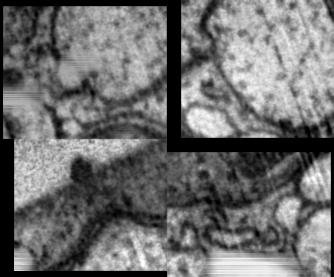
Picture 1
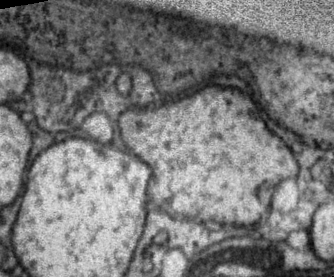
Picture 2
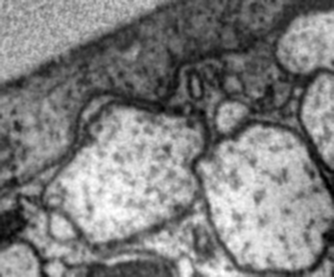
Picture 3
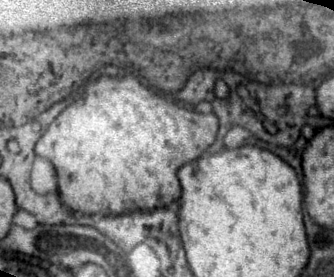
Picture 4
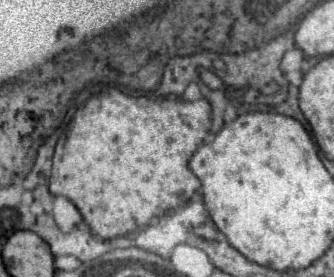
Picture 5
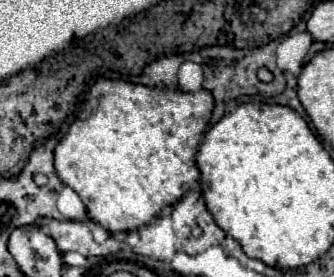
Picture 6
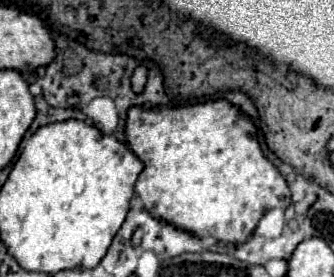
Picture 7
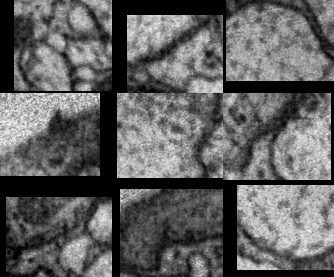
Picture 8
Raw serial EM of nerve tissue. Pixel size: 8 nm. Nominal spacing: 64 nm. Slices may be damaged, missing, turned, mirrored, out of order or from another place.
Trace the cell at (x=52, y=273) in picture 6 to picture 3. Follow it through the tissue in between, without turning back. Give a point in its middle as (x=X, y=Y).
(x=18, y=268)

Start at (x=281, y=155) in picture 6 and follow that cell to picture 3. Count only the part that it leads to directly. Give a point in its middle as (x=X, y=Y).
(x=273, y=212)

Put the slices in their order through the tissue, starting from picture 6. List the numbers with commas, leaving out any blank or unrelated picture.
6, 8, 1, 5, 4, 2, 7, 3

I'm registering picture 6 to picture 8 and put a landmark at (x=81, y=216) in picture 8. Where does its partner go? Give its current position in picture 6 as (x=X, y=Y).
(x=298, y=19)

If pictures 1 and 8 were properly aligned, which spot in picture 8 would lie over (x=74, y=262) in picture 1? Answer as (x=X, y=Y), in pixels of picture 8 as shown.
(x=279, y=125)

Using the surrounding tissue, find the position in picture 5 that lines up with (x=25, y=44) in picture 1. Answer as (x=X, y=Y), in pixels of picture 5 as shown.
(x=23, y=177)

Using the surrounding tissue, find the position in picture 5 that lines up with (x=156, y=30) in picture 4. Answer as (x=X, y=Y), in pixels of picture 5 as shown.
(x=118, y=41)

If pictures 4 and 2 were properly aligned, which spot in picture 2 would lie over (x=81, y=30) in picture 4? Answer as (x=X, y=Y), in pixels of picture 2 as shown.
(x=266, y=42)

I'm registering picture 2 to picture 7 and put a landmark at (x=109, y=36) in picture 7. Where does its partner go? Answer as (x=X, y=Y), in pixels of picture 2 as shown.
(x=88, y=51)

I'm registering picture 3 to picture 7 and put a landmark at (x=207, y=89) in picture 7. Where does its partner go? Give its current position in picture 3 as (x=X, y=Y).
(x=126, y=89)

